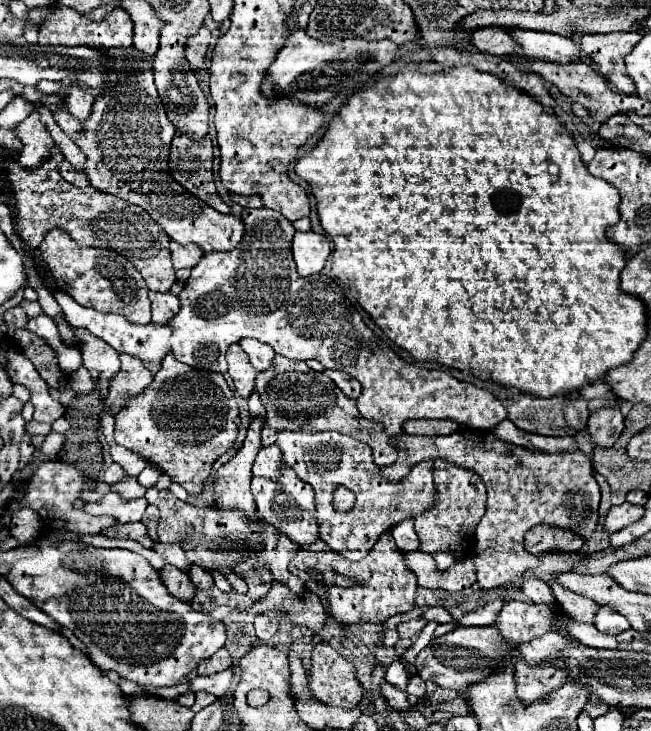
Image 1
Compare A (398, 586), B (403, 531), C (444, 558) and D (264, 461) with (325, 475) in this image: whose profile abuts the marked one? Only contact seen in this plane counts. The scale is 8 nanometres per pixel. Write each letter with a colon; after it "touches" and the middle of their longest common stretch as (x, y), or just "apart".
A: touches (368, 551)
B: touches (401, 521)
C: touches (433, 493)
D: touches (282, 452)

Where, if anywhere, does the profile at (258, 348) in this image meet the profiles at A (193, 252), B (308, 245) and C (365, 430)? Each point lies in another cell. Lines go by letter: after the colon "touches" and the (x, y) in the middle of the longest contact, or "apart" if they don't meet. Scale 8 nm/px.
A: apart
B: apart
C: touches (269, 365)

